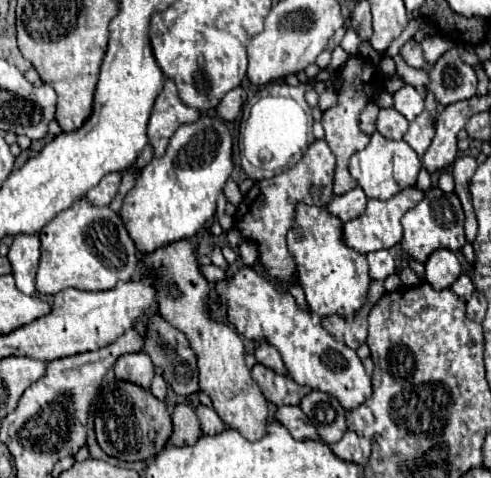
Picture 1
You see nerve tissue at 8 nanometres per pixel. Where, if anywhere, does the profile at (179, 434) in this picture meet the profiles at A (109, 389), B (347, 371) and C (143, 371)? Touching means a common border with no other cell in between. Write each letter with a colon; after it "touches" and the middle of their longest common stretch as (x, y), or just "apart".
A: touches (172, 425)
B: apart
C: apart

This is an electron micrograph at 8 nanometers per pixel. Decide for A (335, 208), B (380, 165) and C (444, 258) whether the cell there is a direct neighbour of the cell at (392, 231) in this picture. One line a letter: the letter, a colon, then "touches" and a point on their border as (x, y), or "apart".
A: touches (359, 214)
B: touches (391, 196)
C: apart

